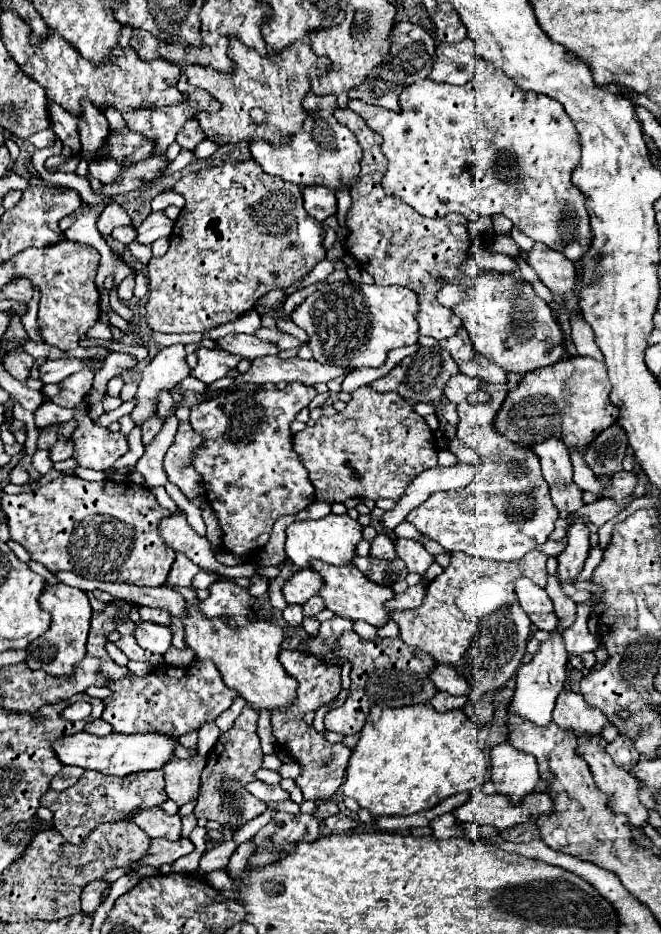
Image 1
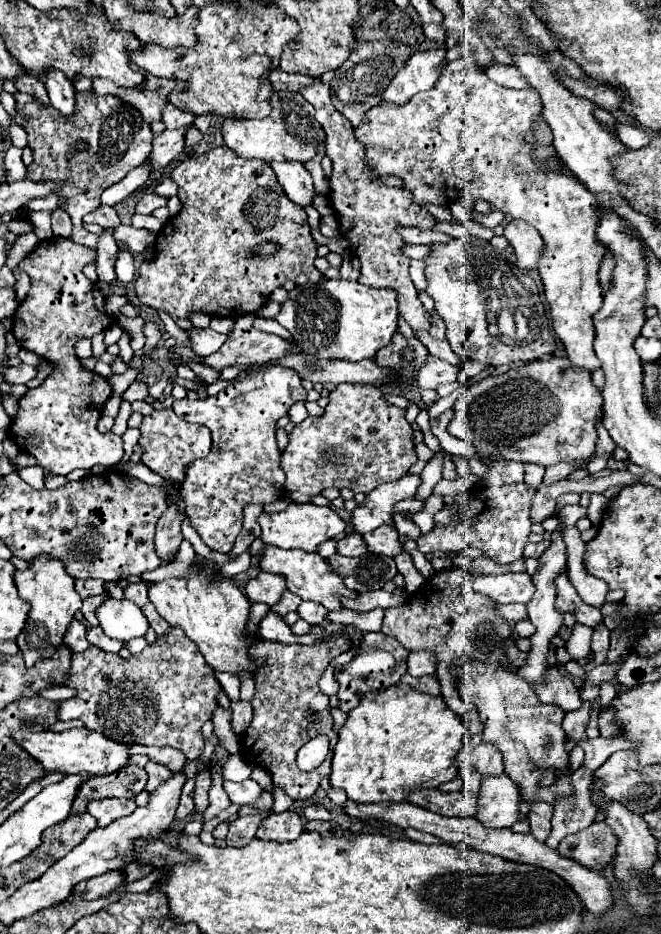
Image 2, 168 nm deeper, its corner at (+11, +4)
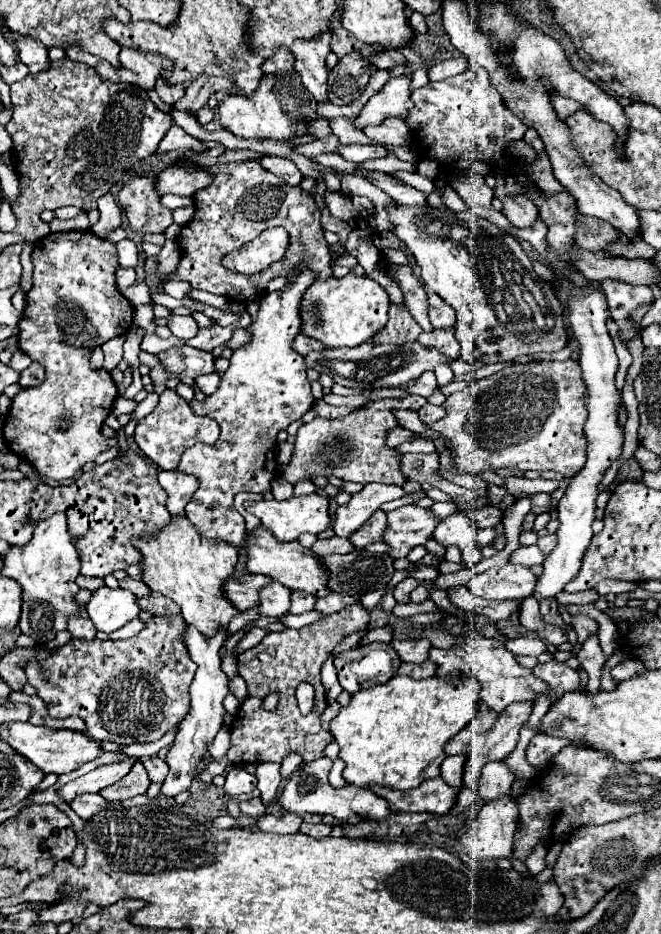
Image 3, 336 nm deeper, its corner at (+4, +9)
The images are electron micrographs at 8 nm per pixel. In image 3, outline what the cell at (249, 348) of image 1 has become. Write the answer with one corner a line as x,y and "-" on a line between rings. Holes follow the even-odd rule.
170,315
166,327
170,329
170,333
178,339
192,339
198,333
198,325
196,321
188,315
188,317
180,317
180,315

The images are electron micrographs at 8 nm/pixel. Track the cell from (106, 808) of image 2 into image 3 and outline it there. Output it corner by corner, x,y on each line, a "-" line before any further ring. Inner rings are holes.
84,793
82,797
76,797
70,807
72,811
82,817
82,819
90,819
94,813
98,813
102,807
106,805
106,799
98,793

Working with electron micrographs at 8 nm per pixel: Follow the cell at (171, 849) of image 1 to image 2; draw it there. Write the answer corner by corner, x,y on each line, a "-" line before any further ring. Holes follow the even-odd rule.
113,870
107,874
99,874
95,878
87,880
87,892
81,894
81,898
97,898
101,894
107,894
115,886
119,886
125,880
125,870

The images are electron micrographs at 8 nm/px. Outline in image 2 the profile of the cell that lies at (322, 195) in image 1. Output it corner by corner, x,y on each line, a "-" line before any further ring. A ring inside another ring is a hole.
275,162
273,172
277,174
277,180
291,202
305,208
313,204
313,198
317,196
313,186
313,176
307,172
307,168
299,162

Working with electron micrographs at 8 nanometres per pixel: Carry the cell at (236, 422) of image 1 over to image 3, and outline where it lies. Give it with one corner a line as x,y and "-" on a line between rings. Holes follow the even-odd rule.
302,261
298,265
298,271
290,271
286,275
288,285
284,289
266,293
260,299
260,309
256,319
250,323
250,341
236,349
230,359
228,371
222,375
218,389
206,397
204,401
190,401
190,407
196,415
208,415
220,425
220,439
214,445
194,445
184,451
178,469
192,473
198,477
200,487
194,493
192,501
186,505
186,517
192,521
192,525
204,535
204,537
214,537
222,539
226,543
232,543
234,547
242,545
246,539
246,523
244,517
234,509
234,495
240,491
256,491
256,493
266,493
270,491
270,483
276,475
276,435
296,419
300,419
314,403
314,397
310,393
310,381
306,379
306,365
304,357
298,355
292,349
294,337
302,329
300,321
300,301
304,291
314,283
314,271

